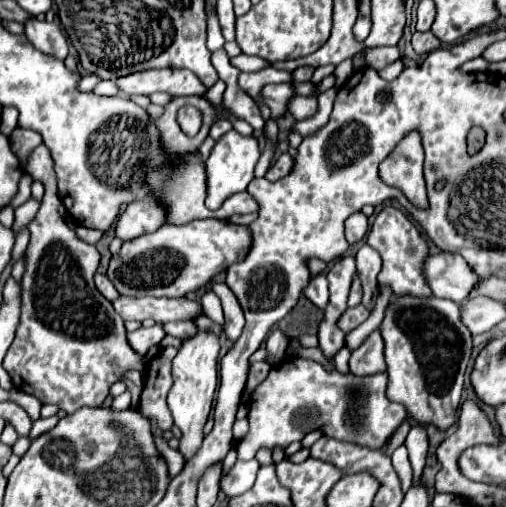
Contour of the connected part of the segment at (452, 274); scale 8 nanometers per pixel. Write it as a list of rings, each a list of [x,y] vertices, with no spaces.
[[[450,252],[430,254],[424,262],[424,276],[432,288],[432,294],[438,298],[448,298],[456,304],[468,298],[470,290],[478,282],[478,276],[464,262],[464,258]]]

